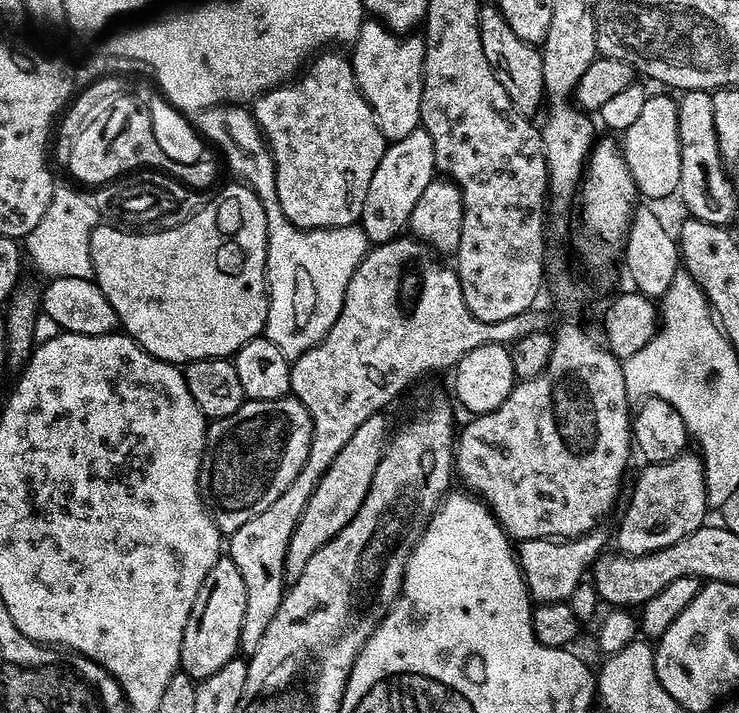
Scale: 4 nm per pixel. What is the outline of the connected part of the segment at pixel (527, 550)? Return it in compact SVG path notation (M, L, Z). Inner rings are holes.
M597 526L592 531L571 538L530 538L519 541L514 551L520 563L520 573L528 588L528 595L533 603L549 604L550 602L566 602L579 584L585 583L590 569L605 551L604 543L609 543L610 536Z

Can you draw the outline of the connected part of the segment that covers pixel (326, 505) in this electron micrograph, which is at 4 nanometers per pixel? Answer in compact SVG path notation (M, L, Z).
M380 414L371 416L366 418L366 422L362 422L362 426L358 426L358 430L354 430L350 442L342 446L342 450L338 452L338 458L330 462L314 494L310 494L310 502L306 502L306 510L302 510L302 518L286 550L284 575L289 581L298 579L302 570L306 570L306 562L310 562L310 558L314 558L314 554L318 554L318 550L322 550L326 542L333 540L352 521L354 514L358 514L370 490L374 470L378 470L378 462L384 457L384 450L390 439L388 424L383 420L384 418Z

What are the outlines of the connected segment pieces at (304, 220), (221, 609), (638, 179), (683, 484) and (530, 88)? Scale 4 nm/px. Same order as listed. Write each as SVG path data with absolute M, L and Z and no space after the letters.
M321 51L295 79L287 84L280 84L277 88L272 88L269 92L264 92L261 96L256 97L250 108L252 116L256 119L256 125L260 127L260 132L264 135L264 141L268 143L268 148L271 150L272 157L274 158L274 166L276 167L276 189L278 190L278 202L282 206L282 214L286 214L289 222L299 228L353 227L360 219L362 206L366 202L366 190L370 190L370 178L374 178L374 170L378 170L378 162L382 162L382 154L386 147L384 135L378 126L375 114L372 113L372 107L366 102L366 98L354 78L352 61L345 53L343 56L340 52L343 51Z
M221 558L210 566L210 574L206 574L206 582L198 590L198 598L194 598L194 610L190 610L190 618L186 618L186 630L182 634L182 650L180 651L180 668L194 681L205 680L214 674L214 670L222 670L226 662L237 659L240 652L240 635L242 634L242 618L246 614L246 582L242 582L242 574L238 566L227 558Z
M649 95L638 118L622 132L624 161L634 178L634 186L641 197L660 200L663 196L675 197L682 178L682 154L678 142L678 103L668 96Z
M685 450L678 458L665 464L643 465L640 477L632 488L632 497L628 500L628 509L620 520L620 529L614 532L614 544L626 556L645 556L657 552L660 548L686 538L694 530L705 527L704 515L708 512L709 477L706 464L699 455L691 456Z
M484 2L480 5L478 34L482 34L482 54L486 54L486 62L490 62L490 70L494 70L494 78L502 82L510 102L514 102L514 106L524 116L535 117L534 114L539 110L540 103L542 108L546 100L541 49L537 45L518 38L518 34L504 17L503 10L492 2Z

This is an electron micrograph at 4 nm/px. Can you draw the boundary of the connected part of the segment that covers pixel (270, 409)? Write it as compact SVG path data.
M288 396L277 400L245 399L236 413L211 421L204 457L200 459L200 496L221 533L236 532L242 522L250 522L254 514L262 514L262 510L271 506L282 490L294 482L298 470L302 470L312 445L312 419L300 400L293 399L292 404L289 402Z

